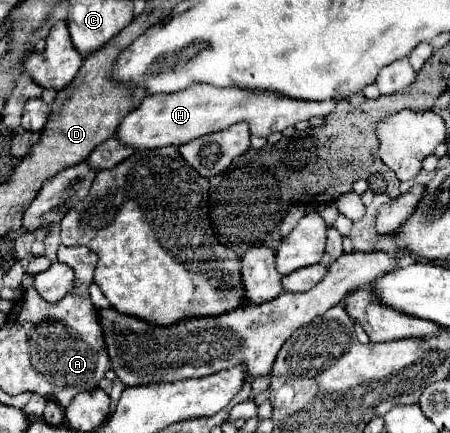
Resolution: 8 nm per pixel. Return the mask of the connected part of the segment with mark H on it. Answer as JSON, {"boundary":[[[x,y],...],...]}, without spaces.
{"boundary":[[[196,83],[194,87],[186,87],[186,91],[178,91],[178,93],[166,93],[166,95],[148,95],[144,97],[144,101],[140,103],[138,109],[134,109],[130,115],[124,117],[124,121],[118,127],[118,137],[124,145],[130,145],[134,149],[158,149],[158,147],[166,147],[166,145],[184,145],[196,137],[202,135],[210,135],[216,131],[222,131],[224,127],[230,127],[238,121],[248,123],[250,133],[258,135],[258,137],[268,137],[270,133],[278,133],[284,131],[286,127],[292,127],[298,121],[308,121],[310,117],[326,117],[332,109],[334,109],[334,99],[328,101],[298,101],[298,99],[286,99],[286,95],[270,95],[270,91],[266,91],[266,95],[262,95],[262,91],[238,91],[236,87],[214,87],[208,83]]]}

